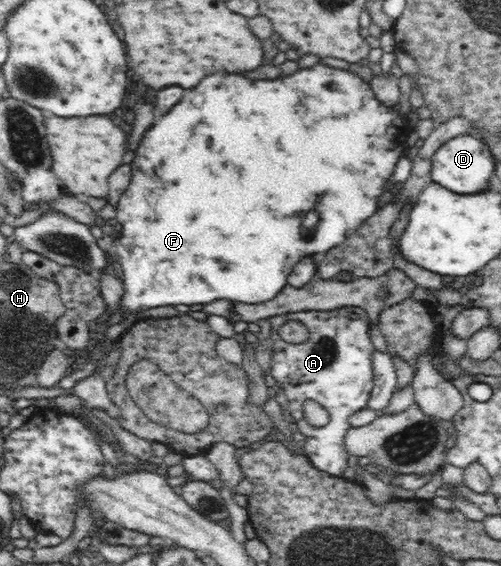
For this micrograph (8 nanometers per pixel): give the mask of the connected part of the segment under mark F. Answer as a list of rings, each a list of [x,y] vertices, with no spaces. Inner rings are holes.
[[[320,63],[310,68],[298,69],[291,75],[280,76],[278,80],[248,80],[238,74],[214,74],[204,78],[196,88],[188,90],[184,98],[160,118],[160,122],[156,122],[146,132],[140,148],[136,150],[136,160],[130,164],[130,185],[115,207],[116,222],[122,228],[122,238],[114,240],[111,250],[122,268],[124,294],[118,308],[108,314],[104,326],[120,324],[128,312],[139,313],[148,308],[168,305],[176,307],[178,304],[206,305],[218,300],[260,304],[274,299],[287,286],[288,275],[296,263],[300,263],[306,255],[321,256],[336,247],[352,232],[357,231],[365,220],[376,214],[378,197],[386,192],[384,184],[408,146],[408,130],[410,128],[400,122],[400,116],[392,108],[384,108],[378,100],[374,100],[370,84],[366,84],[352,72],[328,68]],[[302,214],[320,216],[316,216],[314,226],[310,226],[310,222],[306,224],[306,216]]]

